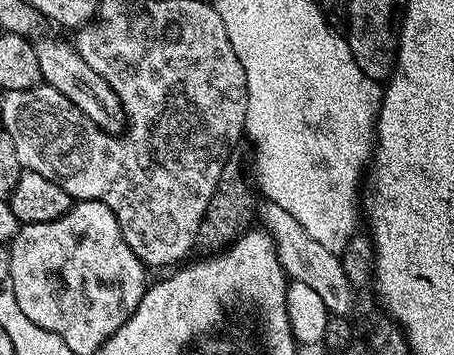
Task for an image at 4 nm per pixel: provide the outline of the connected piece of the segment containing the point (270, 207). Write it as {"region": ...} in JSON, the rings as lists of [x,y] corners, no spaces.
{"region":[[[263,200],[259,204],[256,217],[261,228],[265,229],[274,240],[278,261],[282,264],[287,278],[290,281],[299,281],[307,287],[312,287],[312,291],[316,291],[319,293],[320,299],[324,299],[324,307],[329,313],[349,318],[351,316],[350,308],[354,305],[356,289],[350,284],[348,275],[344,271],[341,256],[316,243],[292,215],[270,200]]]}

